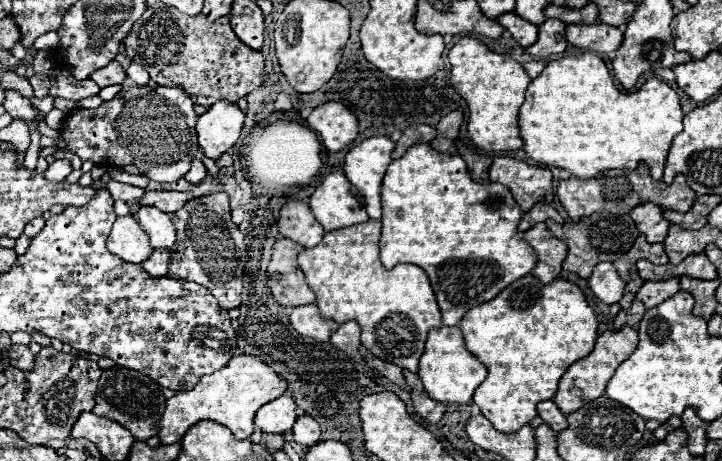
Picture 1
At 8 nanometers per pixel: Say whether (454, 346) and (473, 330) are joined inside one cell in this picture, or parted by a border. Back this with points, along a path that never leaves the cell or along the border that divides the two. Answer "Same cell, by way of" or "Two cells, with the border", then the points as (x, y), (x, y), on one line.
Two cells, with the border (459, 326), (467, 349), (475, 357), (479, 358), (479, 361), (485, 365), (488, 371), (485, 381), (475, 389), (472, 402)

